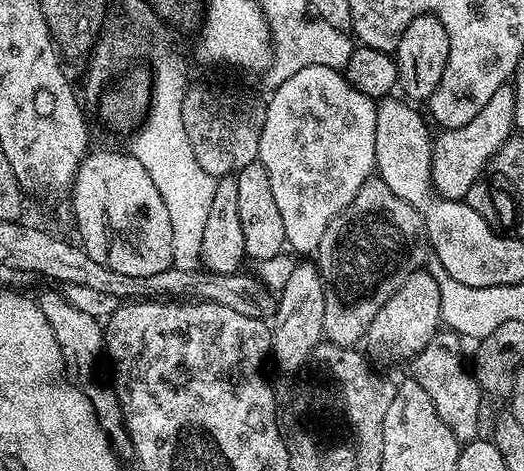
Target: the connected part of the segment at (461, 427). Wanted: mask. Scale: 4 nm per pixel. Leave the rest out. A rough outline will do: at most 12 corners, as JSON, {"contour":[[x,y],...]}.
{"contour":[[439,329],[409,364],[459,444],[479,438],[482,387],[462,336]]}

